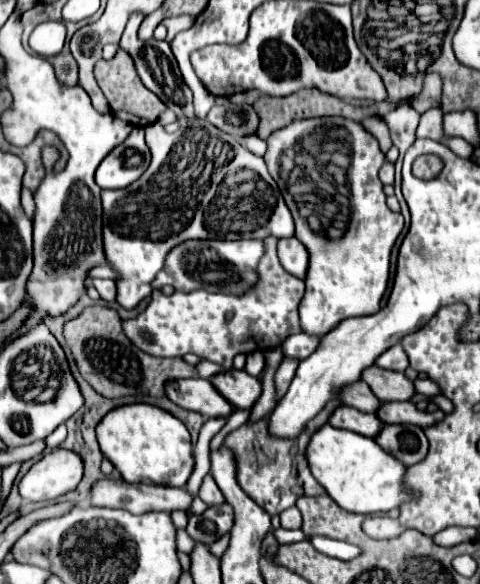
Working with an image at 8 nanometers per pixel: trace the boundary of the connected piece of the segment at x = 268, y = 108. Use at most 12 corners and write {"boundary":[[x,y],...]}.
{"boundary":[[322,90],[254,102],[266,140],[290,120],[352,118],[350,104]]}

